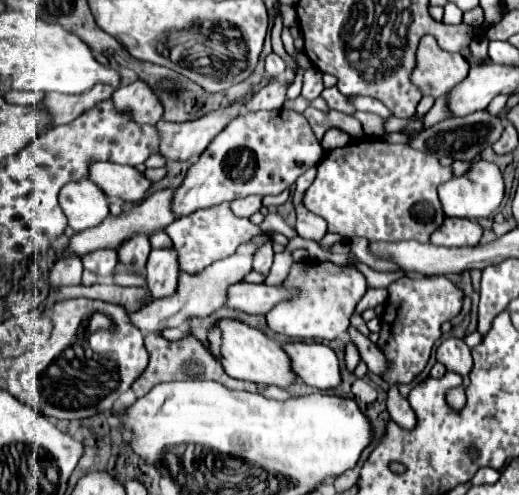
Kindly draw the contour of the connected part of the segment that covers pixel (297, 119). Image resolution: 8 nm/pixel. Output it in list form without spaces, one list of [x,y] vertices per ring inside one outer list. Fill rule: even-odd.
[[[286,108],[242,112],[210,142],[210,146],[200,154],[200,158],[188,168],[188,174],[182,186],[174,194],[172,208],[178,216],[184,216],[200,208],[208,208],[220,202],[232,202],[236,198],[244,198],[250,194],[258,194],[258,196],[280,194],[282,190],[290,188],[296,182],[296,178],[302,176],[308,168],[318,164],[322,156],[324,156],[324,150],[316,140],[308,120],[300,112],[286,110]]]

